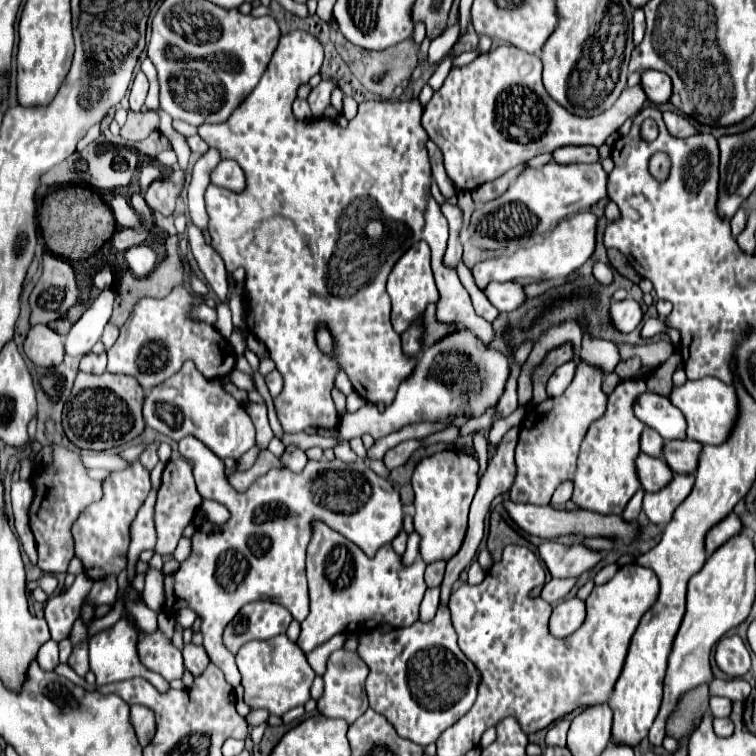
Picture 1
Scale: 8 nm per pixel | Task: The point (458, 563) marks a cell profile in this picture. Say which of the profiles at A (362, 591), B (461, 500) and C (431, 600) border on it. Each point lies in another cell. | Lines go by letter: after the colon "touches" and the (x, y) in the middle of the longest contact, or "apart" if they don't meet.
A: apart
B: touches (467, 520)
C: touches (440, 594)

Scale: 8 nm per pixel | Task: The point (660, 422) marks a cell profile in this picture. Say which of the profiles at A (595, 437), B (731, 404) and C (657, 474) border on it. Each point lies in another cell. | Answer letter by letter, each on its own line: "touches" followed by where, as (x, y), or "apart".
A: touches (633, 409)
B: touches (681, 412)
C: apart

